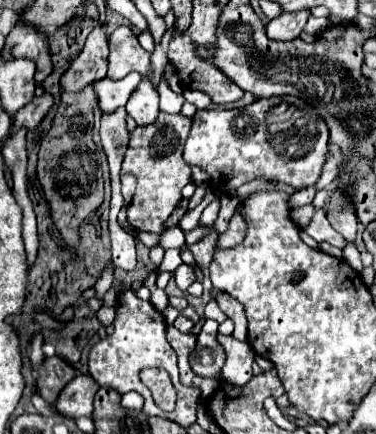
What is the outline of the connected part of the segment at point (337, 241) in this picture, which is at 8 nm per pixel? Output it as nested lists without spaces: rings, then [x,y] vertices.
[[[317,209],[317,211],[315,211],[315,215],[313,215],[311,223],[305,227],[305,231],[307,231],[313,239],[317,239],[319,243],[325,241],[325,243],[331,243],[333,247],[339,247],[339,249],[345,247],[345,239],[341,237],[341,233],[337,233],[337,231],[329,225],[329,221],[327,221],[327,217],[325,217],[325,209]]]

